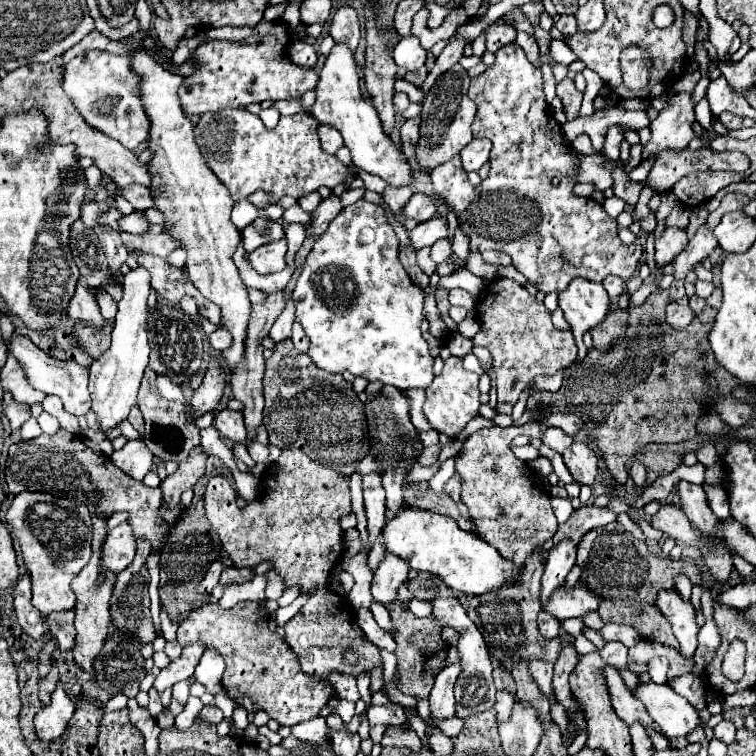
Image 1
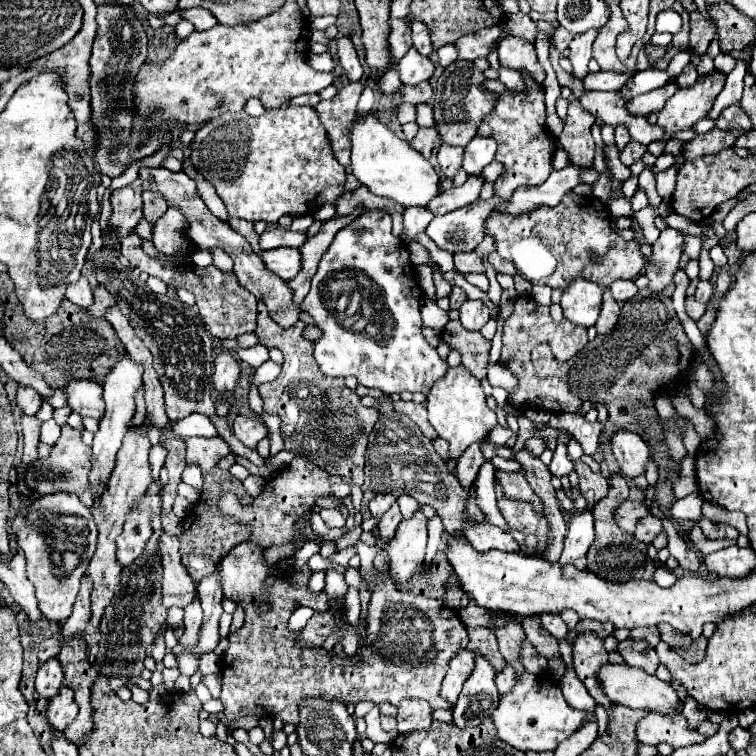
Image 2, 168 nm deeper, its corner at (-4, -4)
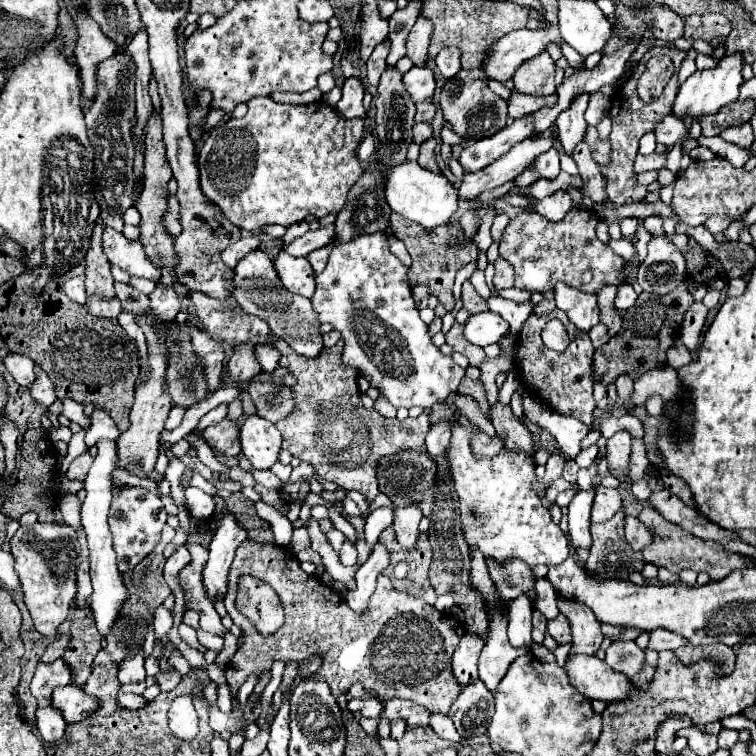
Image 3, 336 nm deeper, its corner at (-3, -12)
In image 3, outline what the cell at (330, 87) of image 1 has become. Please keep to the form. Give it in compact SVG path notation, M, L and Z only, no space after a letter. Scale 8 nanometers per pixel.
M404 162L402 166L394 166L390 170L382 170L386 174L386 200L394 212L400 216L432 230L436 226L444 226L458 210L458 192L452 182L448 182L442 174L432 174L422 168L418 162Z

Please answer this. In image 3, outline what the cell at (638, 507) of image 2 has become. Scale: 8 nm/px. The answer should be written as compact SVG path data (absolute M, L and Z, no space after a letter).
M646 506L640 512L640 522L652 532L653 542L647 547L647 551L642 551L643 561L648 564L652 562L654 566L664 566L670 572L680 572L680 570L694 570L694 572L706 572L712 580L722 580L726 578L732 570L736 568L752 568L752 560L742 556L742 554L734 554L730 550L726 550L722 544L712 542L712 540L700 540L692 534L688 534L686 530L682 530L676 524L670 524L668 520L664 520L654 508Z

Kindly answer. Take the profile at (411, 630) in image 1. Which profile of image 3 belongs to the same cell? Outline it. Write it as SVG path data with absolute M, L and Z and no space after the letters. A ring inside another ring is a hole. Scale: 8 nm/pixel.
M244 540L236 548L236 556L228 574L224 605L234 624L244 632L240 648L226 666L226 678L232 696L250 674L260 676L272 668L274 660L294 660L300 664L306 656L316 652L324 656L324 662L320 670L310 676L310 680L326 680L336 698L346 694L354 682L362 680L366 682L366 690L376 692L380 700L406 698L426 706L430 712L446 714L454 698L462 692L462 686L454 680L454 672L450 668L450 656L466 632L462 622L450 614L434 610L430 604L410 596L408 592L394 590L386 576L378 578L378 588L370 598L370 610L360 618L346 606L332 586L324 584L314 574L306 574L290 550L278 544ZM242 574L250 574L268 582L282 598L286 620L278 632L262 636L254 624L234 606L237 580Z

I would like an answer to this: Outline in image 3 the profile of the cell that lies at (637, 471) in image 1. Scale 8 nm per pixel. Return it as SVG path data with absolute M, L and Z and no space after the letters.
M626 430L616 432L612 438L608 438L606 462L608 462L610 468L624 470L630 464L630 440L632 440L632 436Z

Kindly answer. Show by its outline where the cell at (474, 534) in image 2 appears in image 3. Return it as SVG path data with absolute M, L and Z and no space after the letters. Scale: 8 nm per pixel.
M512 560L502 566L488 562L488 570L490 570L492 582L502 592L504 598L516 600L518 596L526 594L530 598L530 602L536 600L536 590L534 590L536 576L532 574L532 568L526 562Z

